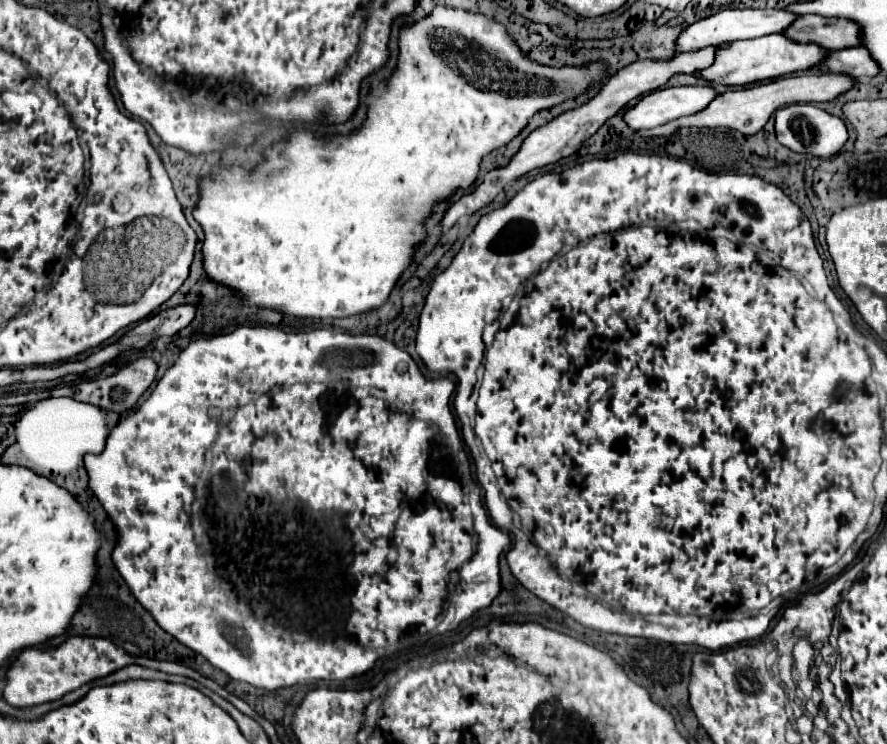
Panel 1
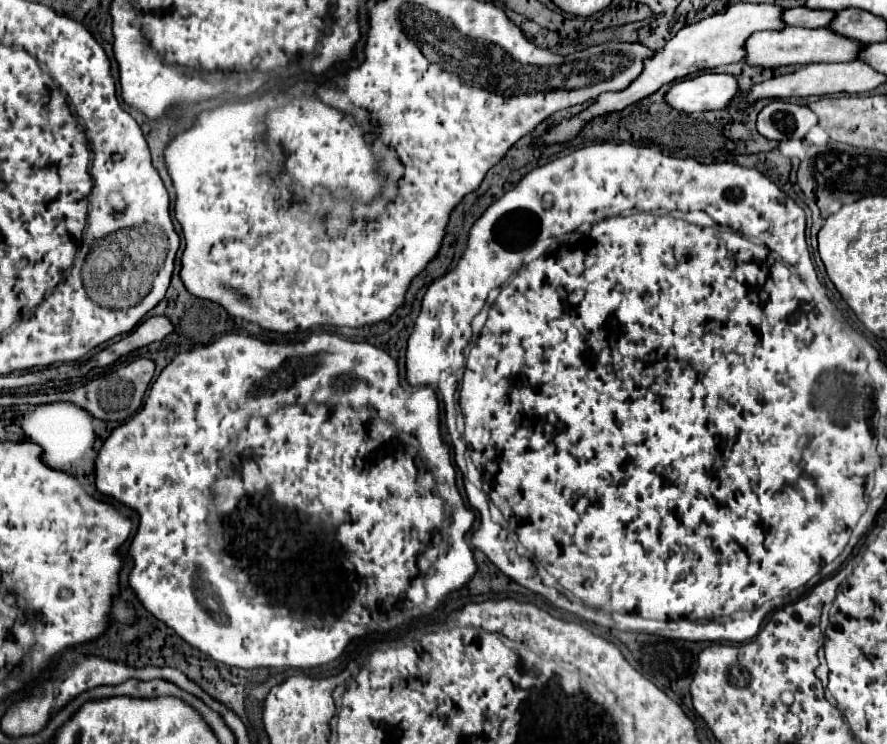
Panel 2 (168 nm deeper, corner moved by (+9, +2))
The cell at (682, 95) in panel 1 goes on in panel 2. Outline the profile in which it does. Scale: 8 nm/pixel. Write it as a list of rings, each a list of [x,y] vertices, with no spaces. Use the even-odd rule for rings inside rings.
[[[701,73],[691,79],[677,81],[667,93],[667,101],[677,111],[711,111],[725,109],[737,95],[737,79],[727,73]]]

